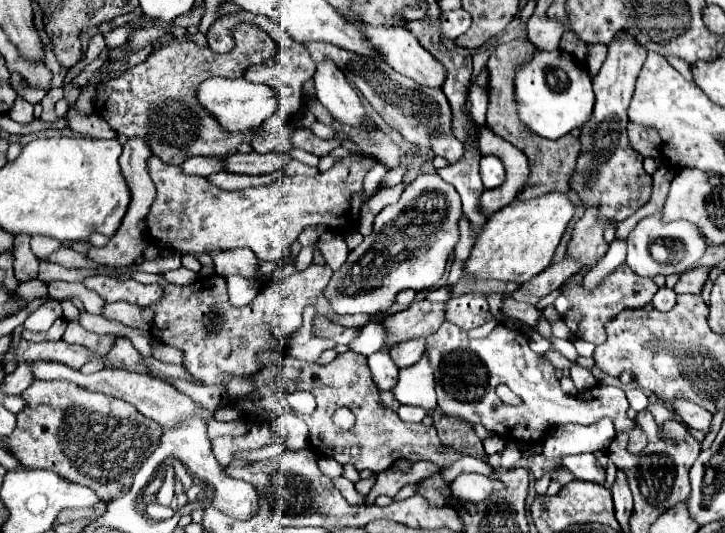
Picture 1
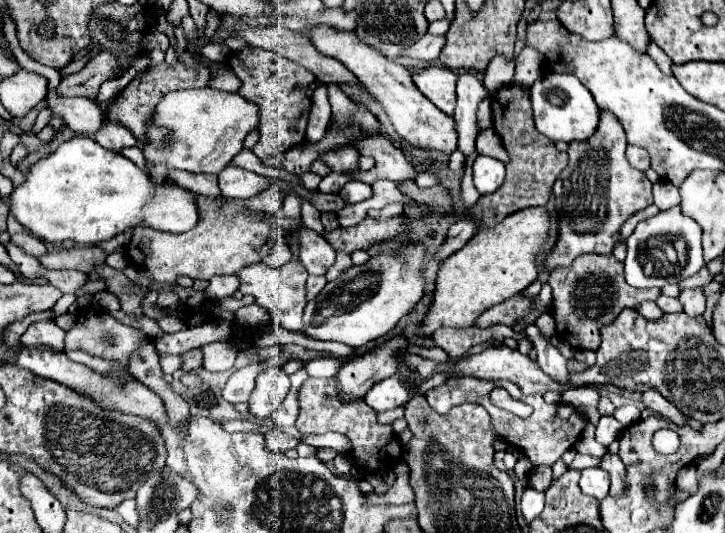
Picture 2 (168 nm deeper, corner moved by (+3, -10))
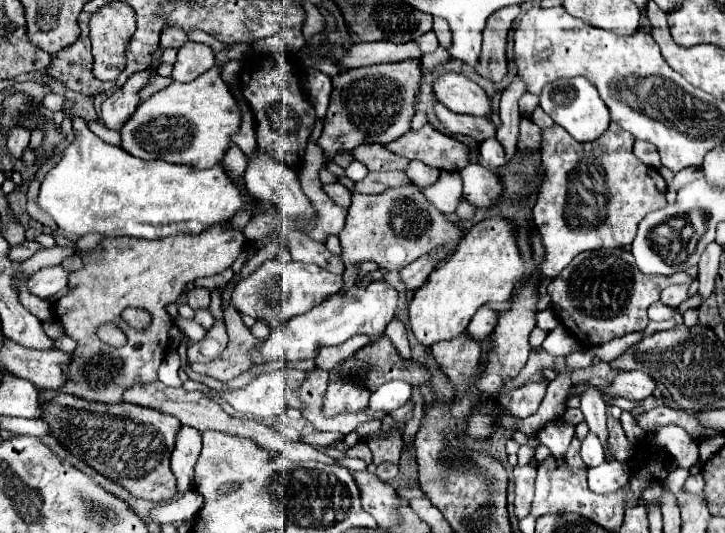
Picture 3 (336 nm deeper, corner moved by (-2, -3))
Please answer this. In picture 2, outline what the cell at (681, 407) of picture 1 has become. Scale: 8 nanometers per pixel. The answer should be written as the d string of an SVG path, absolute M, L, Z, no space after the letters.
M646 390L646 392L642 392L640 402L642 402L648 410L652 410L652 412L656 412L656 414L660 414L660 416L676 422L676 424L684 424L684 422L686 422L684 416L676 410L676 406L672 406L672 404L670 404L664 396L660 396L656 390Z

